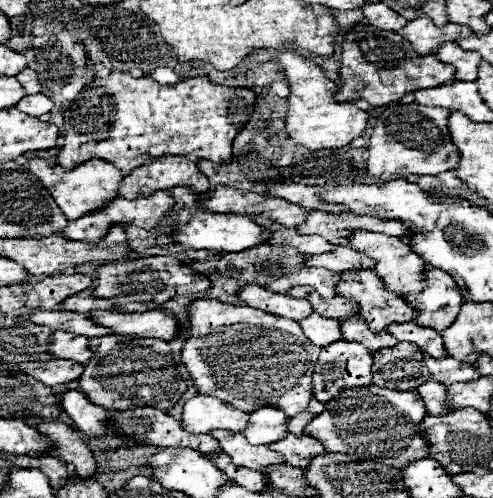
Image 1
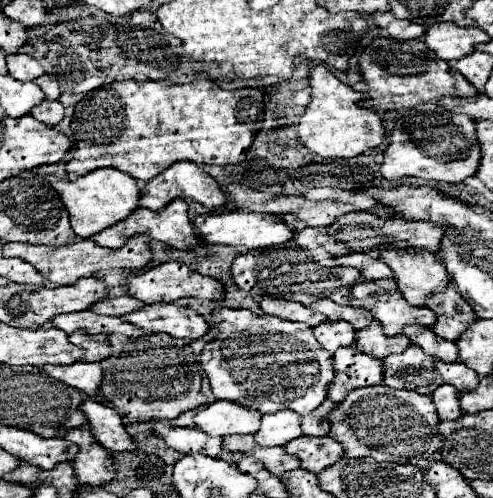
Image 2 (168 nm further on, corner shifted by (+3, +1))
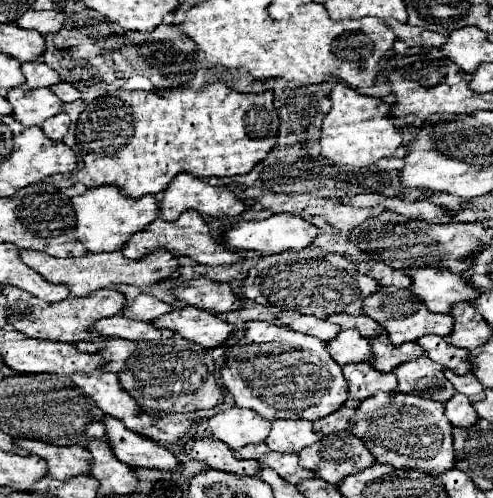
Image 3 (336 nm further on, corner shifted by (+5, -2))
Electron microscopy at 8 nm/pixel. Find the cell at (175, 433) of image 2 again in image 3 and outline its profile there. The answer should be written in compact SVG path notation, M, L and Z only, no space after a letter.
M213 438L189 440L185 444L185 452L193 460L199 460L215 470L225 470L225 472L235 472L235 474L245 474L245 476L255 476L255 472L259 470L257 460L239 460L233 456L227 444Z

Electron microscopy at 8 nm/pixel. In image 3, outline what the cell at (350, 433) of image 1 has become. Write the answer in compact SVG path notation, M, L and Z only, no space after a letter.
M377 392L355 408L347 432L363 440L379 464L389 464L393 468L413 468L439 476L443 470L455 464L451 428L453 426L445 418L441 402L423 400L421 396L407 396L401 392Z

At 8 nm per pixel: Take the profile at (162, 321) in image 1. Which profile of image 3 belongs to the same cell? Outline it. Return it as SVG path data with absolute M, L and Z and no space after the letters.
M195 306L175 308L169 314L163 314L157 320L153 320L153 324L155 328L167 328L189 342L201 344L203 348L221 346L235 330L235 326L215 318L213 312L199 310Z

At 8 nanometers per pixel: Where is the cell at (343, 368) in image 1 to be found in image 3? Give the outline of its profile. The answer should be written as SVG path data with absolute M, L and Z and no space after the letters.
M357 362L357 364L345 364L343 376L349 386L349 398L345 406L355 408L359 400L373 396L375 392L393 392L397 388L397 380L393 372L379 372L369 362Z

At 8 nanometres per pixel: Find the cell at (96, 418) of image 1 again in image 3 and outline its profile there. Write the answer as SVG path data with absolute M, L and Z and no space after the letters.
M105 416L105 438L113 450L113 454L131 468L159 468L175 472L179 462L177 458L159 446L157 442L135 434L133 430L125 428L119 420Z

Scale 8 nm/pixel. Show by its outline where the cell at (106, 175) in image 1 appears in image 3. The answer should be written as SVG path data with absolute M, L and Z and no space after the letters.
M95 186L87 188L85 194L73 196L71 206L75 210L77 226L75 238L89 252L113 252L121 250L121 246L129 240L131 234L147 228L155 218L159 218L159 208L155 196L147 194L143 198L131 198L119 190L119 186Z

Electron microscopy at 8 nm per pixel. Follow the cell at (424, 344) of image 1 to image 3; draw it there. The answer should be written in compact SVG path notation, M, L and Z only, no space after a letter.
M421 336L417 344L425 350L425 354L433 360L443 364L455 374L469 372L469 350L465 348L455 348L453 344L447 344L445 338L441 336Z

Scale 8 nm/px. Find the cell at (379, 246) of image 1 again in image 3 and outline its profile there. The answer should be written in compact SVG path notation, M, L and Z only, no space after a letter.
M433 266L405 268L403 272L413 280L411 292L427 306L429 312L447 314L455 302L475 300L475 290L461 274Z

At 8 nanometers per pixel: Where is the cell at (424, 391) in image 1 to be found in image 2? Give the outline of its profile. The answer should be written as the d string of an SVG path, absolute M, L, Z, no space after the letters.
M441 385L433 393L433 403L437 407L437 413L441 421L457 419L463 415L463 409L459 405L459 391L453 389L453 385Z

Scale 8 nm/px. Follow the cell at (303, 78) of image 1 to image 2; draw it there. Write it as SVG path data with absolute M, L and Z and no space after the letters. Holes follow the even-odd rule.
M325 65L313 67L309 85L311 85L313 99L305 115L301 117L301 123L297 125L299 139L303 141L305 147L321 155L323 159L341 159L341 145L345 145L345 141L353 137L353 133L349 133L349 125L353 125L349 117L357 117L357 105L359 101L365 99L365 93L359 93L353 87L341 83ZM341 125L345 125L345 129L341 129Z

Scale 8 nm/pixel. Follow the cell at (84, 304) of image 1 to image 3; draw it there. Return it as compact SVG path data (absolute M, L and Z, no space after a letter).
M139 294L129 306L125 306L121 310L121 316L127 316L131 320L147 320L147 322L151 322L151 320L159 318L161 314L165 314L169 310L171 310L169 304L165 304L165 302L161 302L161 300L153 298L153 296Z

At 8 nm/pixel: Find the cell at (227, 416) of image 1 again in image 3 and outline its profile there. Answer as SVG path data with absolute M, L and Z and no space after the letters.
M229 408L225 412L217 412L215 416L207 418L209 430L217 440L223 440L229 448L237 450L245 444L253 442L265 442L271 422L261 418L253 410L243 410L243 408Z

